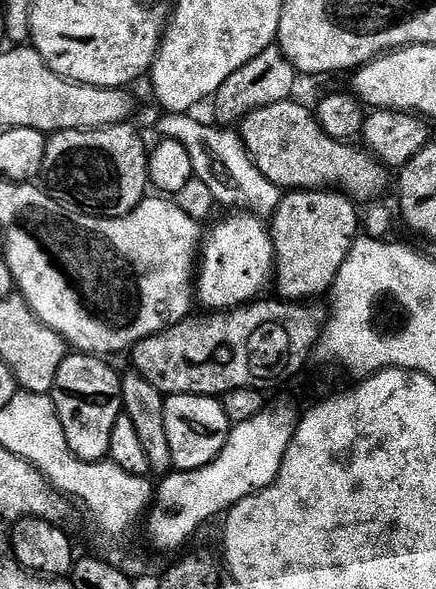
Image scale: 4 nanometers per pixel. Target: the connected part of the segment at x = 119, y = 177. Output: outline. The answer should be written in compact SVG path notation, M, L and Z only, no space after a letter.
M135 125L107 126L101 130L60 130L46 144L44 169L47 189L65 203L107 218L126 216L144 201L150 190L149 147L144 147Z

